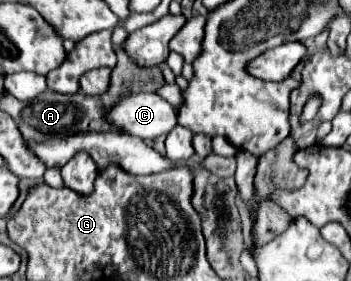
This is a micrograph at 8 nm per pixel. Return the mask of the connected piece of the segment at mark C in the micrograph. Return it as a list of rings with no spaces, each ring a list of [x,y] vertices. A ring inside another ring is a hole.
[[[141,92],[141,94],[129,94],[129,96],[123,96],[109,112],[109,118],[113,124],[121,126],[123,130],[127,130],[129,134],[133,136],[139,136],[143,140],[155,140],[159,138],[161,134],[169,134],[173,130],[173,126],[177,124],[177,112],[173,110],[173,106],[163,100],[159,94],[147,94],[147,92]]]

